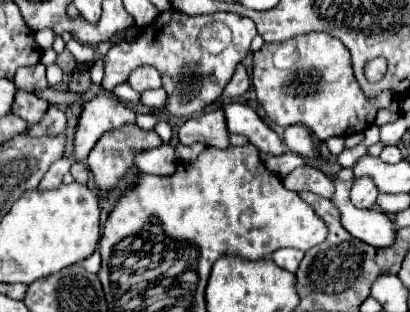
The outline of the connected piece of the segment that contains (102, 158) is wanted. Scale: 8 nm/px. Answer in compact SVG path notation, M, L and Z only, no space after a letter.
M123 125L123 129L115 129L111 133L105 133L99 139L99 145L95 145L95 149L91 149L91 153L87 157L87 163L89 163L91 173L95 177L95 183L97 183L97 197L105 199L119 185L121 177L135 167L135 155L139 151L153 149L159 145L161 145L161 137L155 131L143 131L137 125Z

